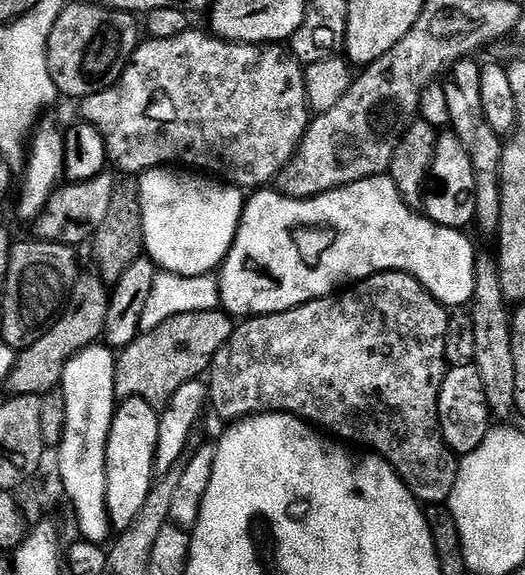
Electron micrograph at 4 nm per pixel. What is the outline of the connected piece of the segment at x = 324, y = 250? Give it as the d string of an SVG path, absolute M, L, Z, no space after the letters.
M376 174L313 198L287 198L275 188L260 188L253 194L244 203L236 239L218 270L220 304L233 316L293 310L385 270L401 270L417 278L446 308L464 308L472 302L477 248L472 247L464 230L440 226L407 206L388 174Z

